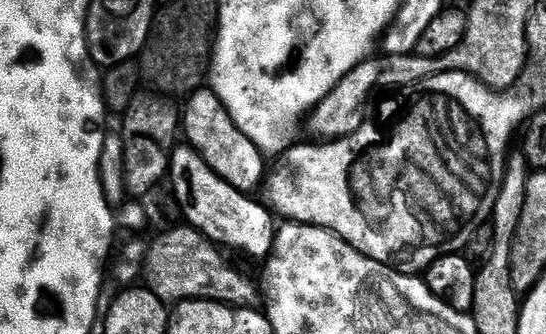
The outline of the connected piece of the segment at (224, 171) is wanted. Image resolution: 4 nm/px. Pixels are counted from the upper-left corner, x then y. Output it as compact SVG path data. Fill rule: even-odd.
M199 88L185 99L186 110L181 111L180 126L184 131L185 141L198 151L213 170L216 171L232 188L243 192L254 192L264 182L262 161L264 155L258 146L232 120L226 105L218 99L218 95L210 88Z

